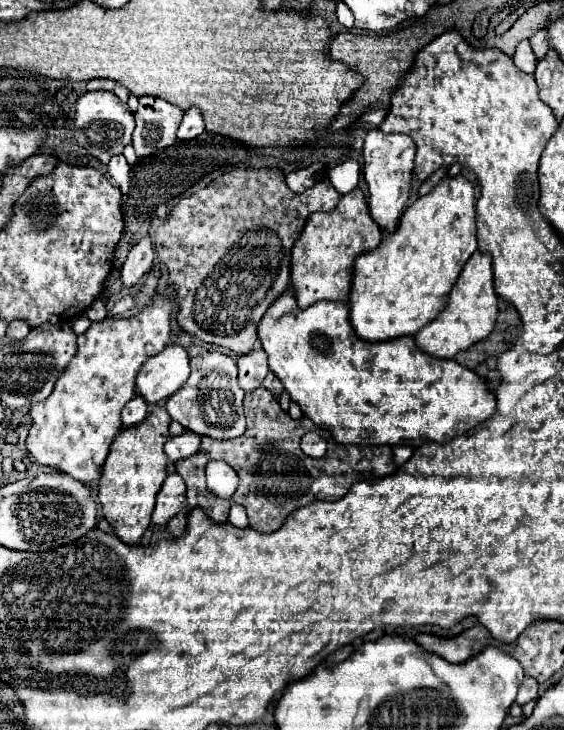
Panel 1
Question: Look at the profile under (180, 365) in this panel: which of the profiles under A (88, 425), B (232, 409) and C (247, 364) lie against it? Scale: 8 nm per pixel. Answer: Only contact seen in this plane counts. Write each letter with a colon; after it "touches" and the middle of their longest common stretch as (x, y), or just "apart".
A: touches (142, 365)
B: touches (184, 382)
C: apart

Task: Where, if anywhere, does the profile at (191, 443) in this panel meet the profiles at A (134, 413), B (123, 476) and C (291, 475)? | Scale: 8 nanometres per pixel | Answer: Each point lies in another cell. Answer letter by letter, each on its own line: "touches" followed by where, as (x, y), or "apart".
A: apart
B: touches (164, 449)
C: touches (194, 454)

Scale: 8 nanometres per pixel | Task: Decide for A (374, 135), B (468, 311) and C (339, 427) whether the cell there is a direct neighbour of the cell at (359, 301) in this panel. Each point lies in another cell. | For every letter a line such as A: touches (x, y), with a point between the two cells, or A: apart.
A: touches (398, 224)
B: touches (448, 294)
C: touches (365, 339)

